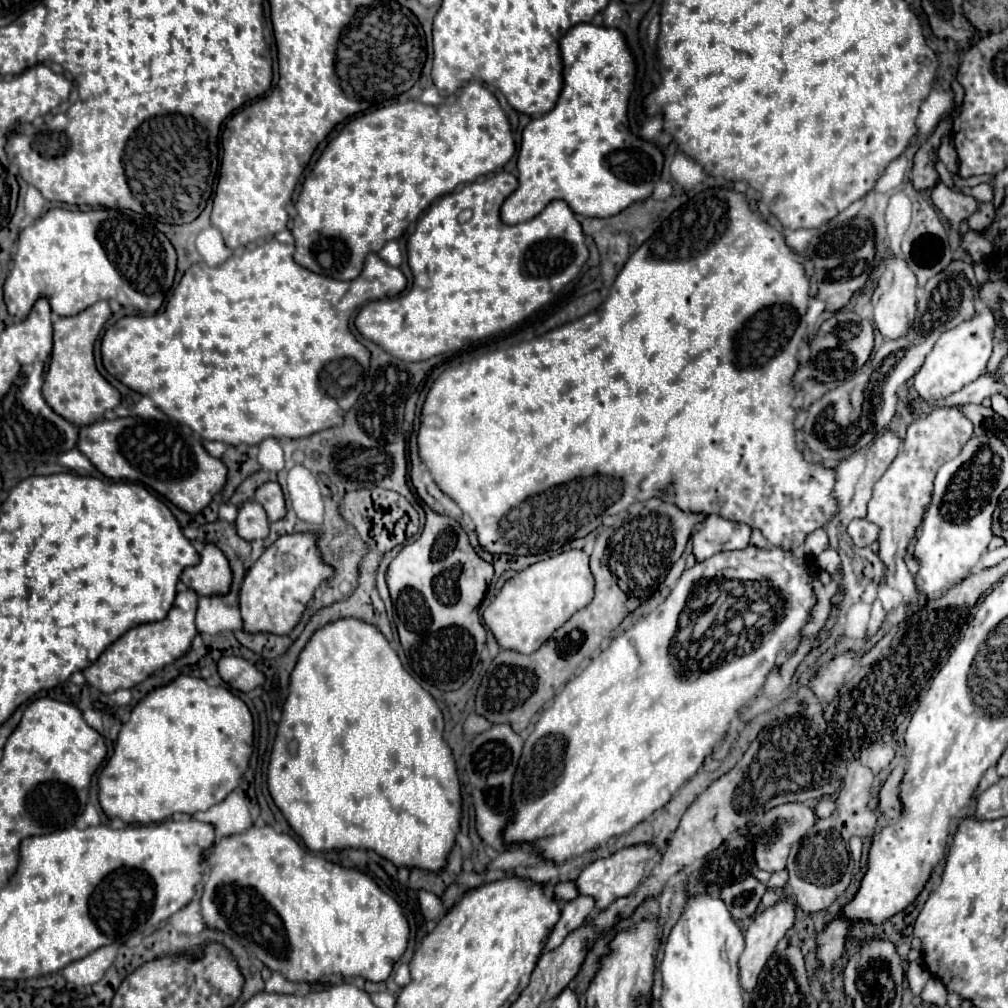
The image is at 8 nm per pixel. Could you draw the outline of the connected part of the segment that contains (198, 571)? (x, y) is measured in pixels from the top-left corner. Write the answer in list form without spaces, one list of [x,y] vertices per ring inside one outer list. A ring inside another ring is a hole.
[[[207,544],[197,566],[185,568],[181,580],[197,596],[225,596],[231,588],[231,568],[219,548]]]

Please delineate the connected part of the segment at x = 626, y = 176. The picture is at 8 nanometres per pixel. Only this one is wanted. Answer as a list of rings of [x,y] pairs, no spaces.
[[[577,24],[561,38],[559,46],[563,56],[563,90],[555,108],[537,120],[533,118],[523,130],[517,158],[519,188],[501,206],[505,224],[531,220],[553,200],[565,200],[581,216],[611,218],[631,204],[647,200],[663,172],[665,156],[661,148],[629,132],[627,106],[635,86],[635,58],[625,44],[623,32],[607,26]]]

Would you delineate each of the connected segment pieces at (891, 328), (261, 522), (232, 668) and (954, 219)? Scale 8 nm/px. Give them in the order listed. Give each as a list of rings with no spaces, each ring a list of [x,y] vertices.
[[[889,258],[887,268],[879,278],[879,286],[873,292],[873,318],[875,318],[879,332],[885,338],[889,338],[889,340],[903,338],[909,332],[909,328],[913,326],[915,312],[917,312],[915,292],[917,292],[917,278],[909,270],[909,266],[905,266],[905,260]]]
[[[251,500],[239,508],[235,526],[237,526],[237,534],[247,542],[255,538],[267,538],[269,534],[269,520],[263,506]]]
[[[229,656],[219,660],[219,676],[235,690],[249,692],[253,688],[259,688],[265,684],[265,674],[257,670],[251,662],[245,658]]]
[[[939,182],[933,188],[931,198],[933,198],[933,204],[943,212],[943,216],[949,220],[949,224],[955,230],[959,230],[959,224],[963,220],[969,220],[969,216],[979,210],[979,204],[977,204],[975,198],[963,196],[959,192],[953,192],[943,182]]]

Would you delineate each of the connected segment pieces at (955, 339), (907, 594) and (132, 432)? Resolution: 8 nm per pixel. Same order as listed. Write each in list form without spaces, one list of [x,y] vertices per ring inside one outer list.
[[[987,306],[979,308],[971,320],[965,320],[953,330],[941,334],[935,348],[927,354],[921,370],[915,374],[913,386],[917,394],[927,402],[937,402],[959,392],[969,382],[977,380],[985,372],[987,360],[993,352],[993,334],[995,334],[995,318]]]
[[[945,406],[945,408],[933,410],[931,414],[913,420],[913,424],[907,428],[907,434],[903,438],[903,452],[891,462],[887,472],[875,484],[873,498],[869,502],[867,520],[881,526],[879,558],[887,564],[885,582],[887,586],[901,590],[903,601],[907,603],[915,600],[917,588],[905,564],[905,554],[915,536],[915,530],[921,526],[925,506],[933,492],[933,478],[939,466],[947,462],[949,458],[955,458],[961,446],[971,436],[973,436],[973,422],[957,406]]]
[[[139,416],[99,420],[93,426],[83,426],[79,430],[77,448],[107,478],[141,482],[163,494],[187,514],[203,512],[227,484],[225,464],[203,448],[197,432],[175,420],[157,422]]]

